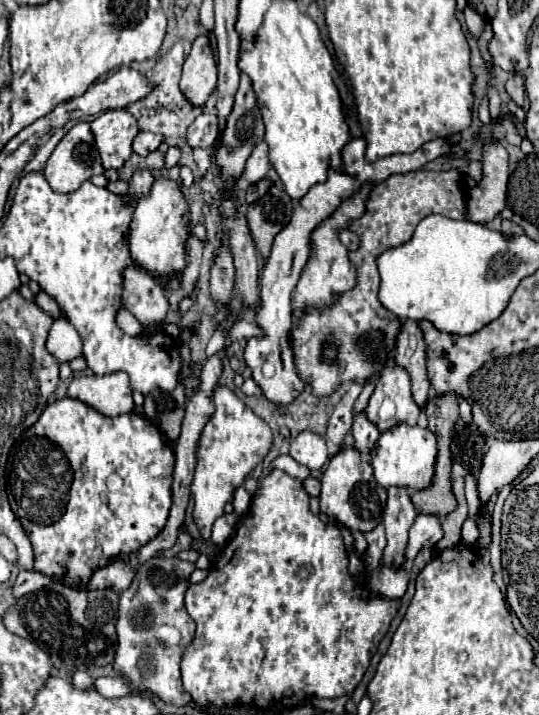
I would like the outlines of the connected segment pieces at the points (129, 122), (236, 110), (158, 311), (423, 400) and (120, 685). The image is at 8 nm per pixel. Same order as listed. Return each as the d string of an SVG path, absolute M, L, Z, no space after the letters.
M107 110L91 122L103 168L121 168L131 156L131 142L137 136L137 120L127 110Z
M241 74L241 86L235 94L235 104L233 104L233 110L229 114L229 120L227 120L223 132L219 134L219 144L215 148L215 158L213 158L213 164L217 168L213 182L215 182L219 198L239 196L237 180L241 178L245 162L251 156L253 148L263 140L263 134L265 134L265 126L263 126L263 120L261 120L261 112L257 108L257 98L253 94L251 80L249 80L247 74Z
M127 268L123 272L123 306L143 326L163 324L169 312L165 290L139 268Z
M415 320L403 322L395 348L395 364L407 370L413 386L413 400L425 408L431 396L431 384L425 368L425 340Z
M103 676L103 678L97 678L95 680L95 688L101 696L105 698L119 698L119 696L127 696L133 692L133 688L121 678L121 676Z

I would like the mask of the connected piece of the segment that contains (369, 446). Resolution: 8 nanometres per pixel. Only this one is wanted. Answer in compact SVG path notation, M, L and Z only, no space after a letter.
M357 414L355 420L353 420L353 428L351 428L351 434L355 438L355 450L359 450L361 454L369 454L377 442L377 436L379 436L379 430L373 422L369 422L365 418L365 414Z

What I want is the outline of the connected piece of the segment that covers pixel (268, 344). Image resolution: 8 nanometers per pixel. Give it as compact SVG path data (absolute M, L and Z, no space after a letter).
M355 138L341 150L341 172L333 170L329 172L327 180L321 184L315 184L301 200L299 206L293 210L291 222L275 236L271 254L267 258L267 264L263 268L261 276L261 302L255 314L257 324L265 330L263 338L251 338L245 348L245 362L253 372L253 380L261 386L263 394L275 402L275 404L289 404L297 398L297 394L303 392L305 382L297 376L295 364L293 364L293 352L289 348L289 328L291 328L291 292L301 276L303 266L309 260L311 254L311 232L319 228L323 220L327 220L343 200L353 196L361 184L379 184L381 180L387 180L391 174L405 174L411 170L419 170L423 164L439 158L441 154L449 152L449 142L445 138L431 140L423 144L415 154L393 154L379 158L375 162L365 160L365 140Z

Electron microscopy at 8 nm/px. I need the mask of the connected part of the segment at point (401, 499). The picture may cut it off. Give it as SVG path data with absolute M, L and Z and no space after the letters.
M389 488L389 500L383 514L383 524L387 532L387 546L383 550L383 564L391 568L401 568L405 564L405 546L407 532L417 518L413 502L407 494L407 488Z

